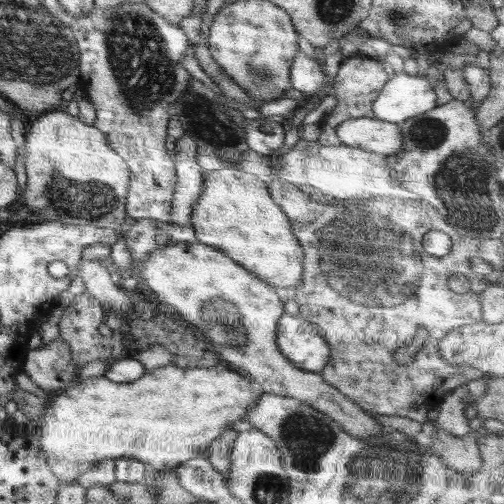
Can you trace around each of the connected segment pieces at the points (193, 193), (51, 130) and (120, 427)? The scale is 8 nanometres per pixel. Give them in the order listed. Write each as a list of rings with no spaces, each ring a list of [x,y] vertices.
[[[184,134],[176,140],[176,149],[172,153],[178,174],[178,183],[174,191],[170,223],[178,226],[190,225],[192,206],[196,204],[204,186],[202,169],[197,163],[196,142],[190,134]]]
[[[64,107],[28,119],[28,123],[24,136],[24,166],[28,178],[23,194],[26,208],[46,220],[58,220],[62,224],[125,226],[130,170],[110,148],[106,134],[70,115]]]
[[[176,364],[151,370],[129,383],[114,382],[104,375],[85,380],[77,377],[68,387],[52,394],[42,414],[36,439],[47,456],[48,468],[59,478],[61,486],[72,483],[92,466],[106,459],[136,458],[136,461],[150,464],[158,471],[177,468],[198,456],[209,458],[210,443],[222,431],[246,427],[246,413],[262,395],[254,391],[252,381],[246,380],[230,366],[184,368]]]

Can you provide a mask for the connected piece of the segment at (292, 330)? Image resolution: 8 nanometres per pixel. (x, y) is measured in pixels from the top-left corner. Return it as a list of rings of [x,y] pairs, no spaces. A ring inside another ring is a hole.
[[[282,313],[276,334],[278,350],[302,370],[318,373],[330,359],[330,346],[318,326],[300,314]]]

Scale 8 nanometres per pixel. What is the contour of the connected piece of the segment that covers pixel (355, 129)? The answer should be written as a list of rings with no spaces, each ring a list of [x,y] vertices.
[[[378,118],[348,119],[336,128],[342,145],[358,147],[376,155],[391,156],[402,149],[402,132],[398,124]]]

